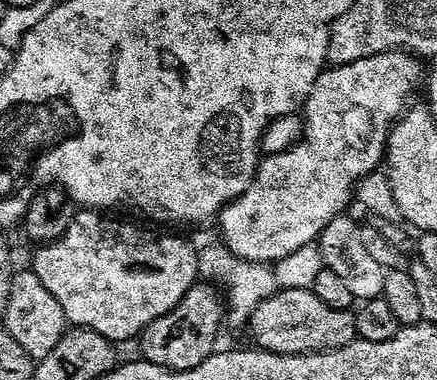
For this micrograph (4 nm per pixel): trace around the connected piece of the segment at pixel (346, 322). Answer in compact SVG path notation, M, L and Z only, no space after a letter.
M278 288L249 314L247 327L256 345L276 354L310 354L313 350L338 350L357 337L353 310L336 310L323 304L312 289Z

